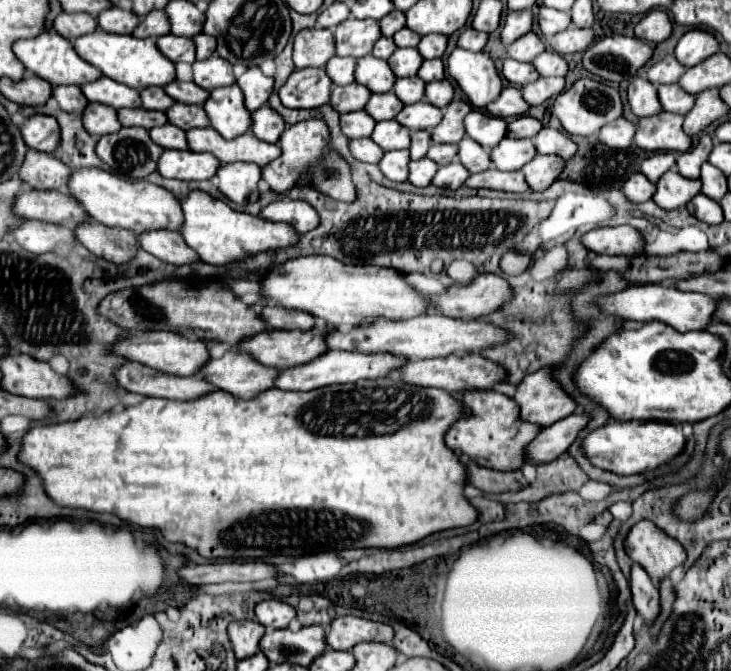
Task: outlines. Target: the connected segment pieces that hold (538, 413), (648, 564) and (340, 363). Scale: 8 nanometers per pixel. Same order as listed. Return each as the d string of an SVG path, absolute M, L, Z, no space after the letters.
M540 368L528 374L516 388L516 404L520 406L520 420L550 426L576 410L576 402L550 378L550 368Z
M640 520L630 528L624 550L656 580L668 576L672 568L686 560L684 548L674 538L662 534L650 520Z
M330 350L302 366L292 366L278 370L278 376L274 380L274 388L280 390L314 390L330 384L348 384L356 382L360 378L380 378L388 376L392 370L396 370L402 364L400 358L394 358L392 354L358 354L358 352L344 352L344 350Z

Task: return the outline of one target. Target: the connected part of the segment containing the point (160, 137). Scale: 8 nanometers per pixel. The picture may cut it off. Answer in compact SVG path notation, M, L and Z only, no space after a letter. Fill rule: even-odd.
M164 124L164 126L148 130L148 134L162 148L174 148L174 150L186 150L188 148L186 146L186 132L180 130L178 126Z

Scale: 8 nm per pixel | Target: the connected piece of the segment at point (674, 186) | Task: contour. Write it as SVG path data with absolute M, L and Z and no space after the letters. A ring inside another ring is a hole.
M670 168L660 176L656 182L656 192L654 192L654 202L660 208L672 210L678 206L684 206L694 198L694 194L700 192L700 180L690 180L678 174L678 170Z

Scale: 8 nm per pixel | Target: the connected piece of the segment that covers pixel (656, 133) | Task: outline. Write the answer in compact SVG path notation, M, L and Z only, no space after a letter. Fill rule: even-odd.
M666 112L640 118L632 142L648 152L686 152L692 140L684 134L682 122L684 116Z

